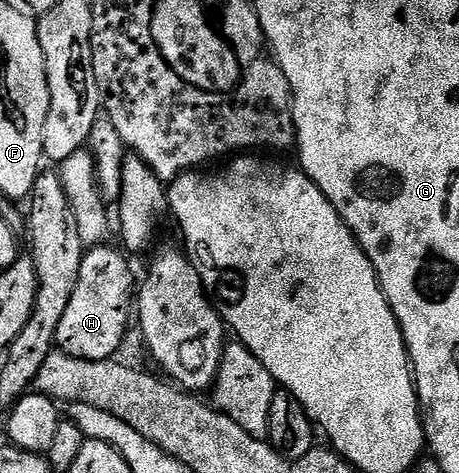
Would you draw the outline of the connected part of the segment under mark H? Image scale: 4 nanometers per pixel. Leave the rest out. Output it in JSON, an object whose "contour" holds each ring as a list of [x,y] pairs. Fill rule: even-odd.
{"contour":[[[93,245],[86,250],[75,293],[71,293],[63,321],[59,321],[56,350],[76,359],[113,359],[129,331],[129,314],[132,316],[135,311],[133,271],[120,250],[117,252],[115,248],[105,246]]]}

